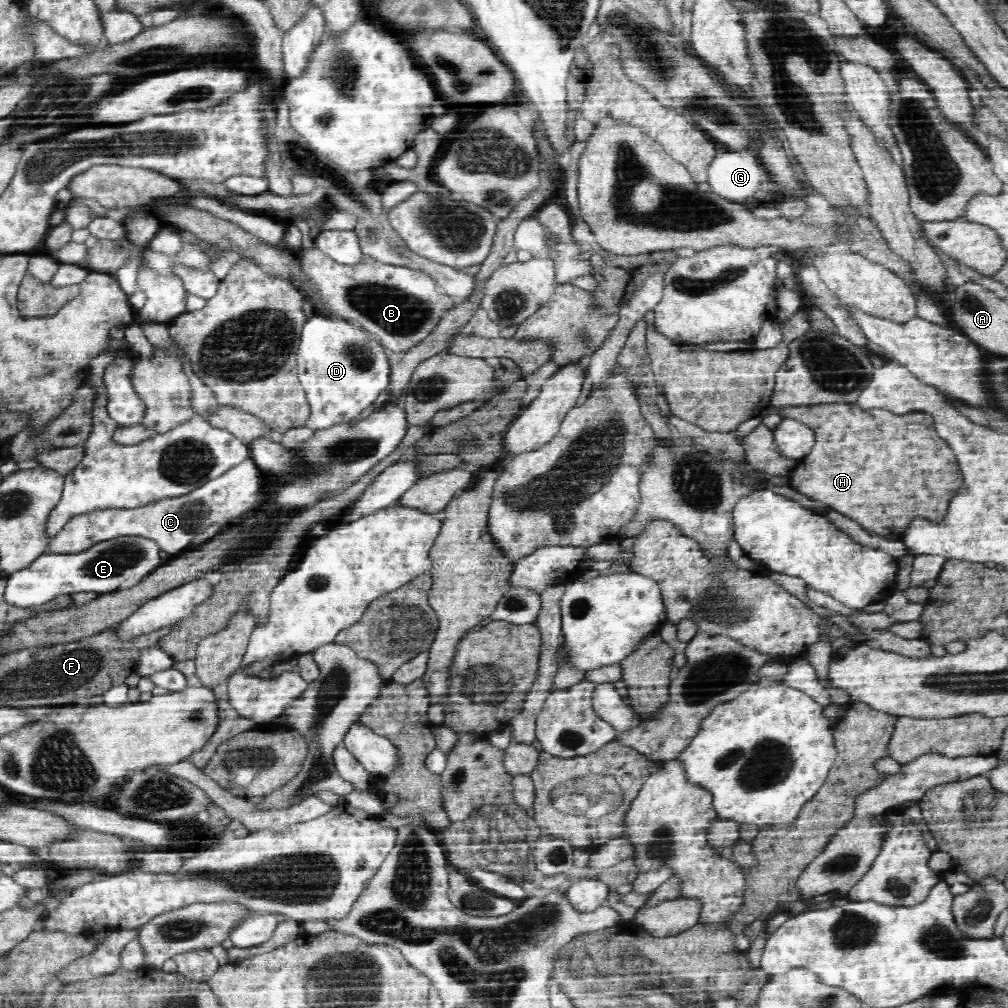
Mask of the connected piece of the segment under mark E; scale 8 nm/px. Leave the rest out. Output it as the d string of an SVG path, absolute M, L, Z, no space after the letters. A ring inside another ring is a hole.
M118 536L92 545L75 553L46 553L7 577L5 600L22 608L38 606L57 596L74 592L99 594L128 588L138 584L164 562L160 559L161 546L148 537Z

